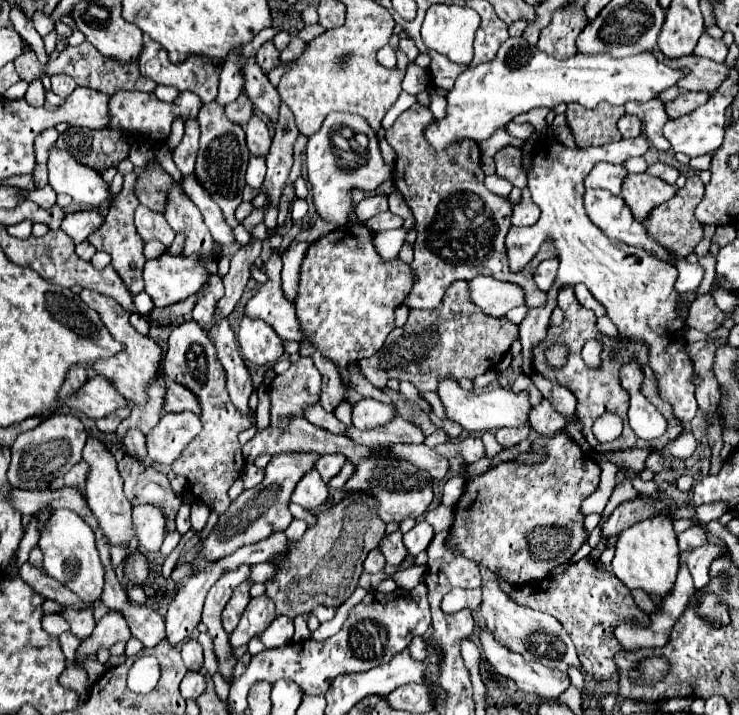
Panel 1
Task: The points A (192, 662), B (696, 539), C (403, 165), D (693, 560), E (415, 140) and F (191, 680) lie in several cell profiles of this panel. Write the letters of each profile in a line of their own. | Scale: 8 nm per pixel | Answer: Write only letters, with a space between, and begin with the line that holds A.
A
B
C E
D
F

